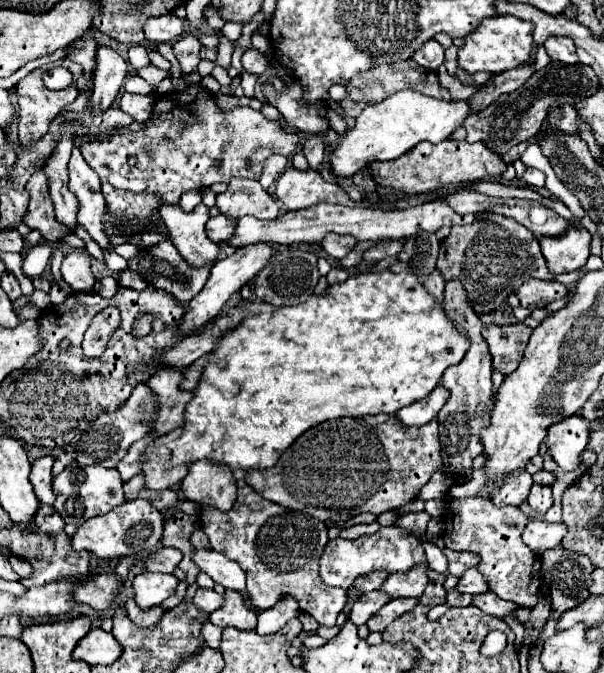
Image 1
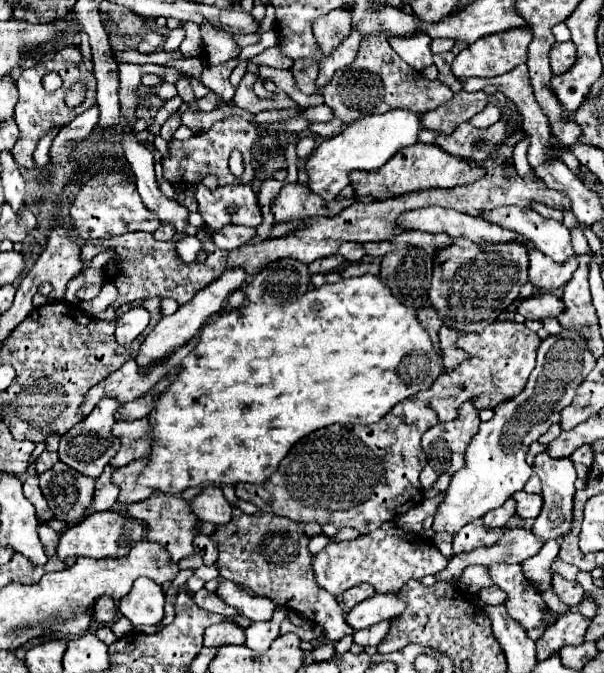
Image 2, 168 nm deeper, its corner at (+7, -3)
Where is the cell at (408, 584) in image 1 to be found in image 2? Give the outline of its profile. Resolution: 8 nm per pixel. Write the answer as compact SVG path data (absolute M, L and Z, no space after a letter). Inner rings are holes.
M374 594L372 598L356 604L356 608L352 608L346 614L346 622L354 628L354 630L362 630L368 628L376 622L388 620L388 618L396 618L400 612L404 612L404 600L400 598L400 594Z

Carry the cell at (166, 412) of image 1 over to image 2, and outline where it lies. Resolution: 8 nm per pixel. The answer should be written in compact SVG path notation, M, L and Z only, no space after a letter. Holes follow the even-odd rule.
M140 418L136 422L126 422L126 420L116 422L112 432L122 442L118 454L110 462L114 468L126 466L132 460L138 460L138 458L146 456L146 452L150 452L152 442L148 442L148 438L144 438L144 434L148 434L148 418Z

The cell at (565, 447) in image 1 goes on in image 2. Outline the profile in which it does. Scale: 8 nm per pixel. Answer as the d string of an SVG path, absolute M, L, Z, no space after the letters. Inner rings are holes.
M544 450L542 454L538 454L534 458L534 468L542 480L544 506L542 506L540 516L536 518L536 522L532 526L532 532L542 540L558 538L570 530L570 522L572 522L572 498L576 492L576 488L574 488L574 480L576 480L574 464L570 458L548 458L548 450Z

